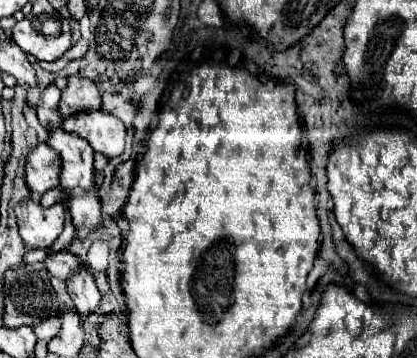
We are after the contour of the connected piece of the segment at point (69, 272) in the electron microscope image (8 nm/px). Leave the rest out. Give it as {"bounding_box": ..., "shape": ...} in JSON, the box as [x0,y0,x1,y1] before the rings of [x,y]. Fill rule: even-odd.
{"bounding_box":[46,250,82,280],"shape":[[[62,250],[62,252],[46,258],[48,272],[60,280],[68,280],[70,276],[74,276],[80,270],[80,264],[82,264],[80,256],[72,254],[68,250]]]}

